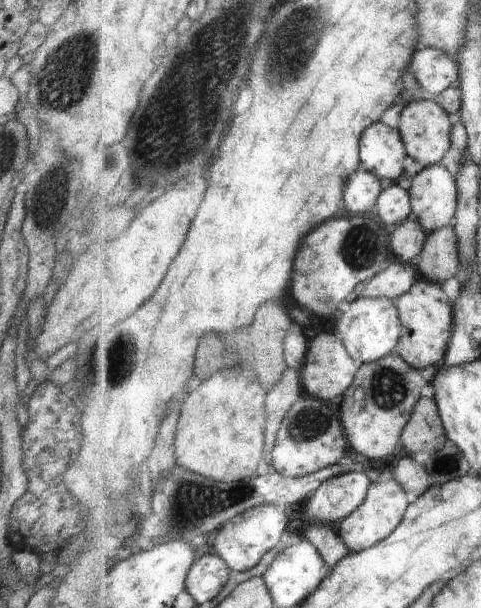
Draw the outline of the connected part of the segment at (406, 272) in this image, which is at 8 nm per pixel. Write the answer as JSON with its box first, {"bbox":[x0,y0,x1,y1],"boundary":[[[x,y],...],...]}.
{"bbox":[361,262,421,301],"boundary":[[[393,262],[383,272],[367,283],[361,296],[363,298],[390,298],[393,301],[406,295],[421,279],[416,263]]]}

